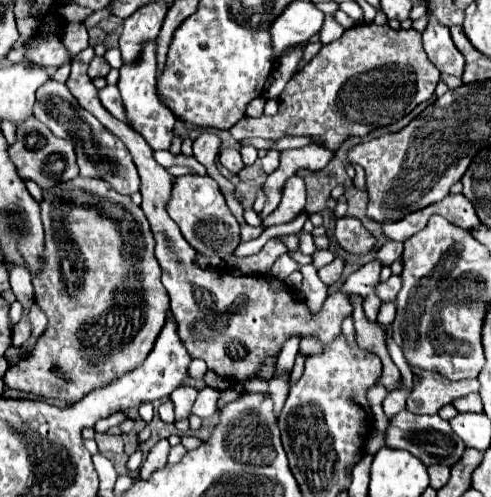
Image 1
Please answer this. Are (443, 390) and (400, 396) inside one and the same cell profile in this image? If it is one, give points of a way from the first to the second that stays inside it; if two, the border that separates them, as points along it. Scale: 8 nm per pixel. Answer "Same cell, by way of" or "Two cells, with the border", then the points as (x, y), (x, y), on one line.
Two cells, with the border (406, 408), (406, 401), (409, 395), (411, 395), (411, 393), (413, 392), (415, 386), (418, 384), (418, 378), (415, 377)

